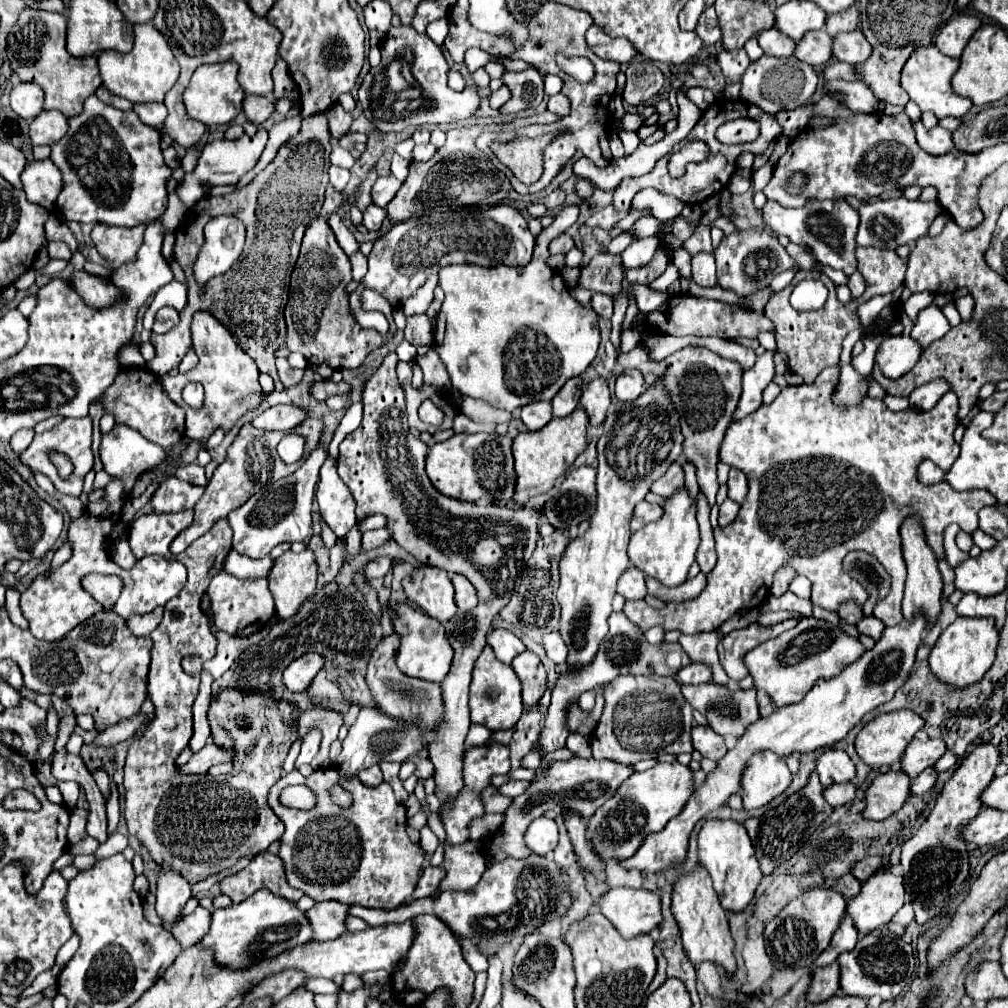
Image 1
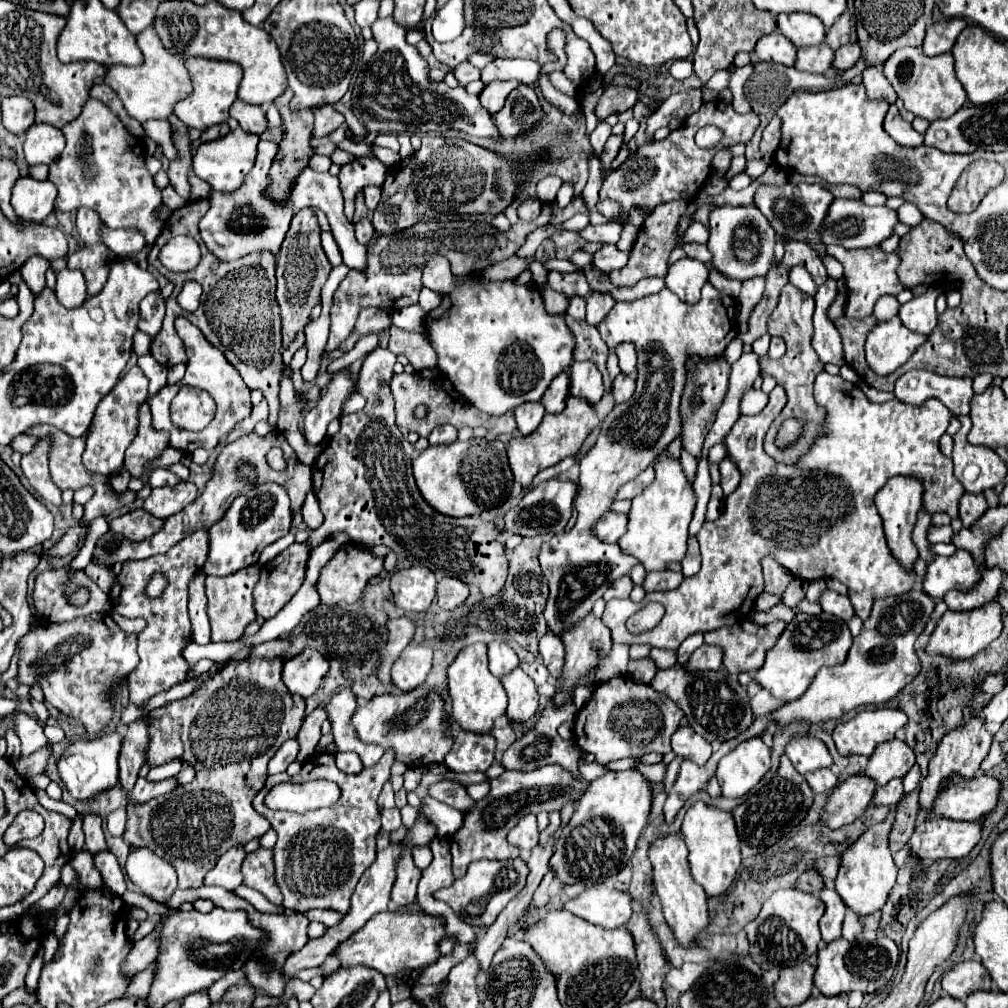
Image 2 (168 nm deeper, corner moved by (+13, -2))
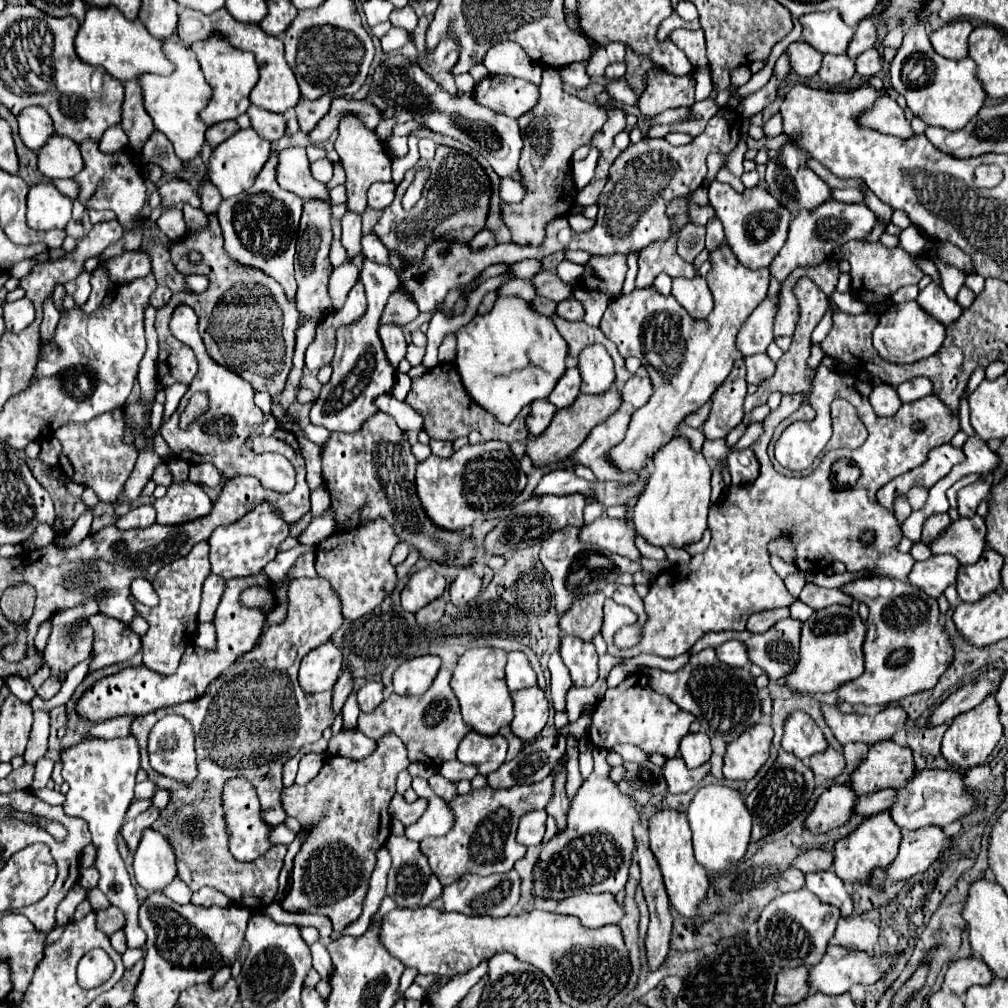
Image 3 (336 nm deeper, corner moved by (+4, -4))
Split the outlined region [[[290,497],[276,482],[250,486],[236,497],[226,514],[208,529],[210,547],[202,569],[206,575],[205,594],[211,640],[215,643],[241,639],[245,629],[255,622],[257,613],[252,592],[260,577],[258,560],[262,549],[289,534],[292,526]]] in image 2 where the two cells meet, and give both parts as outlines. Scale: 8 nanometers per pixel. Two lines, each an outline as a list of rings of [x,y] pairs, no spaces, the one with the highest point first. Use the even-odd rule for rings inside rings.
[[[276,482],[250,486],[249,490],[235,498],[226,514],[208,529],[210,547],[203,573],[229,576],[245,566],[257,564],[265,546],[289,534],[293,520],[290,506],[287,490]]]
[[[251,564],[229,576],[206,575],[205,594],[207,615],[211,626],[211,640],[215,643],[232,642],[241,639],[245,629],[255,622],[257,613],[253,606],[252,592],[260,577],[261,566]]]

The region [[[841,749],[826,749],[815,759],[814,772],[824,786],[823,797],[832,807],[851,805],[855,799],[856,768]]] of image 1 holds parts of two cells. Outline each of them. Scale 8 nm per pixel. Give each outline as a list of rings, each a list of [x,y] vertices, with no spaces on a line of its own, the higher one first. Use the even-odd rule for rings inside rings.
[[[826,749],[815,759],[814,772],[824,787],[834,783],[854,781],[856,768],[848,754],[841,749]]]
[[[854,781],[834,783],[830,784],[829,787],[824,787],[823,797],[832,807],[851,805],[856,796],[856,789]]]

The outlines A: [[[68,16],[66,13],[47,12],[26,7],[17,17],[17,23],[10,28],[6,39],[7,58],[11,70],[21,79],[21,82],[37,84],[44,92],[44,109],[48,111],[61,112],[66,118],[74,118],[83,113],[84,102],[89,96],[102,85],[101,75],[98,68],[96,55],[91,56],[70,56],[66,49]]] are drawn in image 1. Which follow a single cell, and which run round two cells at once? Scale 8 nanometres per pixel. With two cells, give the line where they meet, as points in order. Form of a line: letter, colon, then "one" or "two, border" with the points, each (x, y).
A: one

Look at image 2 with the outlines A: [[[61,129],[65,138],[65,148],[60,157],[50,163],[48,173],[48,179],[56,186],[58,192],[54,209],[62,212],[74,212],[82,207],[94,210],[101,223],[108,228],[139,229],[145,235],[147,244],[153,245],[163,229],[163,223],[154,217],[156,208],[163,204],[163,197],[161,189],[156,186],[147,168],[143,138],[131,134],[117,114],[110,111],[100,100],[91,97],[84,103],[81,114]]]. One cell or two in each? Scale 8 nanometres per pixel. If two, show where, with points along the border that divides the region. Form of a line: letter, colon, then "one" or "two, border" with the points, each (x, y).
A: one

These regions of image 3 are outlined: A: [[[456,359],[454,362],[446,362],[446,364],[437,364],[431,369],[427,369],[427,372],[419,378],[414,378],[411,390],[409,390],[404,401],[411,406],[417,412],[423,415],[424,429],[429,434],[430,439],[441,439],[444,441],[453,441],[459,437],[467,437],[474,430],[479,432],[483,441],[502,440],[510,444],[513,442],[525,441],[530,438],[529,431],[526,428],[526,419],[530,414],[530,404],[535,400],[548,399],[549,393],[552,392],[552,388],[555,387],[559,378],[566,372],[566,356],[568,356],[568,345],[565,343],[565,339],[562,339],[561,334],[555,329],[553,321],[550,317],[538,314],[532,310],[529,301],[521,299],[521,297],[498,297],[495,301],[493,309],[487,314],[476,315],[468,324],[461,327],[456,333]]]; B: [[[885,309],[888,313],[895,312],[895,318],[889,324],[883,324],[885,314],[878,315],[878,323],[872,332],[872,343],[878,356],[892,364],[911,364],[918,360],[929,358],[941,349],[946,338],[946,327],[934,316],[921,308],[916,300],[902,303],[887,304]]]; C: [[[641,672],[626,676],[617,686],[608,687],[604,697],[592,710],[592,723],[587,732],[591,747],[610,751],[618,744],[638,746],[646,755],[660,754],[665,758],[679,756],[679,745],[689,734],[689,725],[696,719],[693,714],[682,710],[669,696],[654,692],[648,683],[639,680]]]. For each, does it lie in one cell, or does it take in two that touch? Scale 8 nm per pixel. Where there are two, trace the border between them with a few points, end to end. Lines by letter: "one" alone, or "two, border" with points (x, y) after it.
A: two, border (454, 362), (464, 391), (499, 421), (505, 424), (509, 423), (525, 405), (529, 405)
B: one
C: one

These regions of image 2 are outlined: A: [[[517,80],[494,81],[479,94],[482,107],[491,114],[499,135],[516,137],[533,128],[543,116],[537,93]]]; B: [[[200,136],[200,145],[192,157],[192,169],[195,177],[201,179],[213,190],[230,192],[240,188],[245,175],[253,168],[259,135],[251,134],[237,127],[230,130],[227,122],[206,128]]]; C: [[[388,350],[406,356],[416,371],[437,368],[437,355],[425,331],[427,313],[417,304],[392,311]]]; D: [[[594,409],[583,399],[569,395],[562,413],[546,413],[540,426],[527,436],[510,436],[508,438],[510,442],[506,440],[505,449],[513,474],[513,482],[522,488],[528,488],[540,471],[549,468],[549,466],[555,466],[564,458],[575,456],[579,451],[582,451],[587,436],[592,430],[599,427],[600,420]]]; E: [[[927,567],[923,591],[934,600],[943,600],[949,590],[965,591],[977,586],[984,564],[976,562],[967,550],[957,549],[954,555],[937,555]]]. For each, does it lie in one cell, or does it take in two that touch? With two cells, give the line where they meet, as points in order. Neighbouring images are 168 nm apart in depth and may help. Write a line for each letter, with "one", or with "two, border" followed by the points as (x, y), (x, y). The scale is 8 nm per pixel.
A: two, border (520, 82), (507, 94), (503, 105), (491, 115)
B: two, border (230, 131), (217, 139), (200, 142)
C: two, border (393, 325), (409, 330), (425, 333)
D: one
E: one

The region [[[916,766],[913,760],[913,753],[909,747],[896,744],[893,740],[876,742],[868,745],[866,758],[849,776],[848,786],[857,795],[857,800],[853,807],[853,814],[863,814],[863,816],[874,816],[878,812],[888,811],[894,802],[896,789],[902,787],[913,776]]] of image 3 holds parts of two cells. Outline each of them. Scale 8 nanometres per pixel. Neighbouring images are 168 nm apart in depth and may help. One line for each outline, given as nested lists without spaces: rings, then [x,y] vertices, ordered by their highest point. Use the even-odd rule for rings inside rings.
[[[893,740],[876,742],[873,745],[868,745],[866,758],[851,772],[847,783],[854,795],[858,797],[884,790],[884,788],[899,789],[906,784],[906,781],[909,781],[910,776],[913,776],[914,769],[916,766],[912,750],[909,747],[900,746]]]
[[[884,788],[878,792],[870,792],[857,797],[853,807],[853,814],[863,814],[863,816],[874,816],[878,812],[888,811],[890,805],[894,802],[896,789]]]

